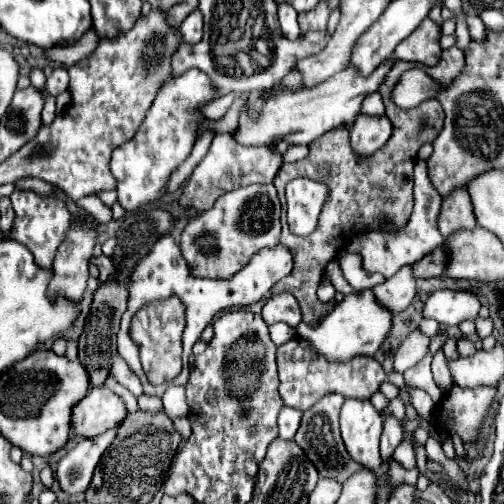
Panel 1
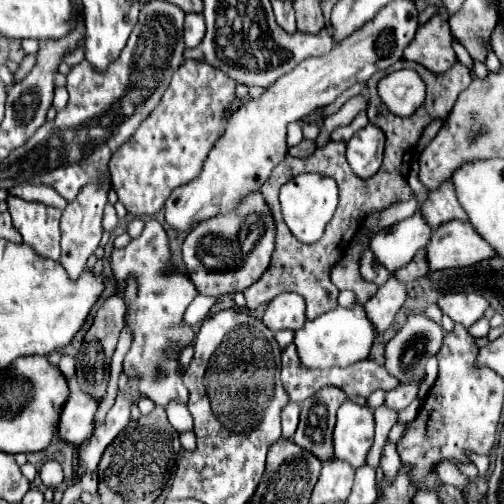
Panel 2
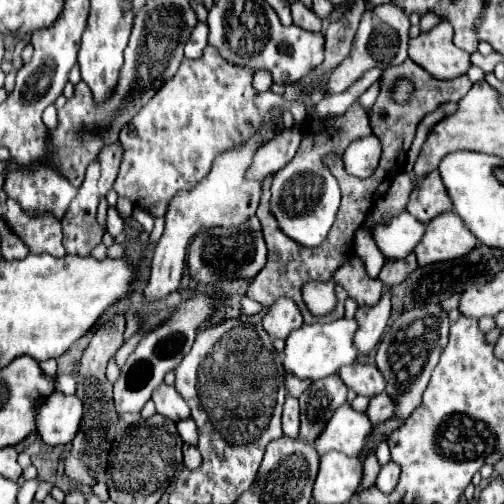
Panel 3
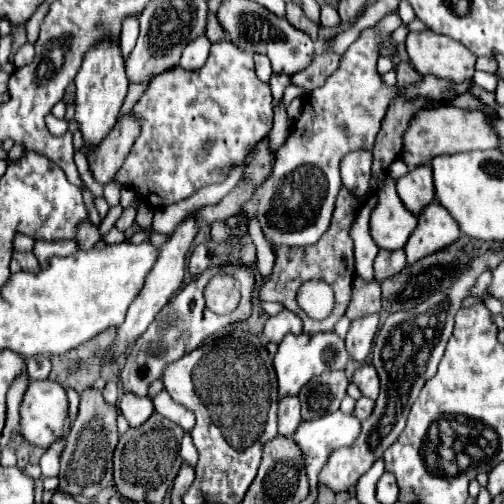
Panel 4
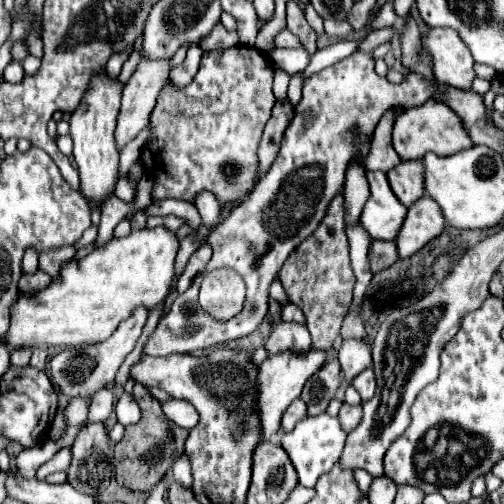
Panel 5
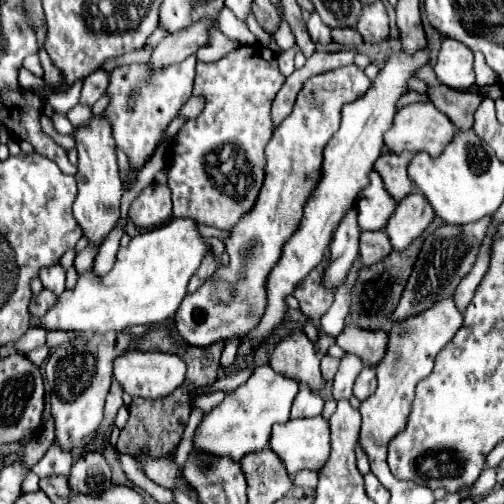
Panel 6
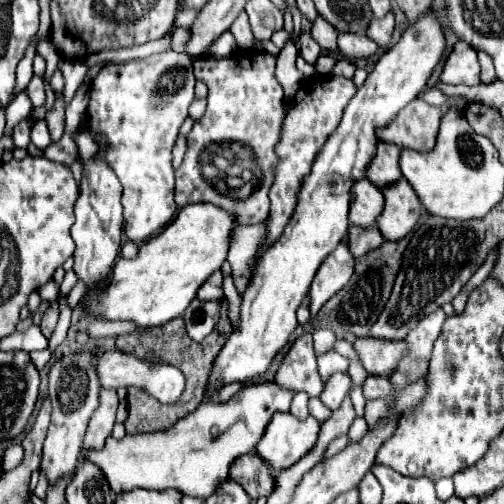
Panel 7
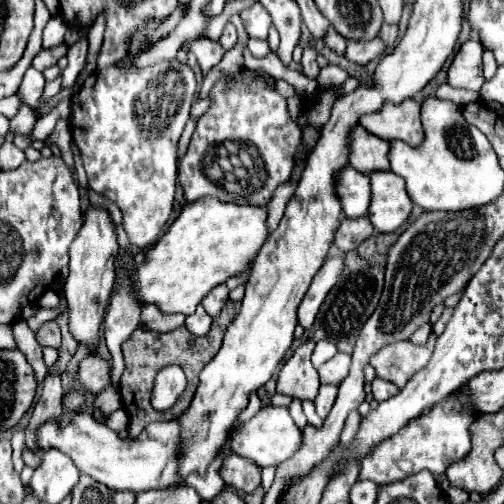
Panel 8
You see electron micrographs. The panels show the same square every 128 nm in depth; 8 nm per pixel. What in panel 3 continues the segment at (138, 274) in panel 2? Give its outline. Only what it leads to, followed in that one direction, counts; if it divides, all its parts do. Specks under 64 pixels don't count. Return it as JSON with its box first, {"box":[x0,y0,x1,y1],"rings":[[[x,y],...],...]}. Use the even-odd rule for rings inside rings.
{"box":[152,384,190,422],"rings":[[[160,384],[154,394],[152,394],[152,400],[156,404],[156,412],[178,422],[178,420],[184,420],[190,416],[190,408],[186,404],[186,400],[178,394],[178,390],[174,386],[166,386],[166,384]]]}

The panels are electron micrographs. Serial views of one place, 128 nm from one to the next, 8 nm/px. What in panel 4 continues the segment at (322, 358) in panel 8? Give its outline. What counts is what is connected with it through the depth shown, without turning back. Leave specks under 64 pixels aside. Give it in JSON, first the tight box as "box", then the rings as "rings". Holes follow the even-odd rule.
{"box":[352,198,378,280],"rings":[[[368,198],[366,204],[360,208],[360,214],[356,222],[352,224],[352,240],[354,240],[354,256],[356,256],[356,272],[364,280],[374,280],[374,258],[378,254],[378,246],[372,240],[368,232],[368,220],[372,214],[372,208],[376,206],[376,198]]]}

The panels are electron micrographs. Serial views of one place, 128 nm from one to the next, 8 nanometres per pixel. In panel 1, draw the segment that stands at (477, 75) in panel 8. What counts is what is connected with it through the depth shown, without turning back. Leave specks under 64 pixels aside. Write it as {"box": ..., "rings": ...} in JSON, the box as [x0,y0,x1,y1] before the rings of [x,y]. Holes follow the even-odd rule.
{"box":[394,18,440,66],"rings":[[[428,18],[424,24],[420,24],[420,28],[416,28],[416,32],[412,32],[412,36],[408,36],[408,40],[396,46],[394,58],[432,66],[436,60],[440,60],[440,52],[440,28]]]}

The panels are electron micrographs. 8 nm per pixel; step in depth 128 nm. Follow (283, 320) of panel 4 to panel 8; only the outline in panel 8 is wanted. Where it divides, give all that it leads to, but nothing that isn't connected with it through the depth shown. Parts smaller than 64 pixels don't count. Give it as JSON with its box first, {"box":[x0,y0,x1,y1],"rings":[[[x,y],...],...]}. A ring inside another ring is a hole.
{"box":[276,340,318,400],"rings":[[[308,340],[300,344],[292,358],[286,360],[286,364],[280,370],[278,376],[278,386],[276,392],[288,394],[290,398],[300,398],[300,400],[314,400],[318,394],[318,372],[310,362],[314,350],[314,342]]]}

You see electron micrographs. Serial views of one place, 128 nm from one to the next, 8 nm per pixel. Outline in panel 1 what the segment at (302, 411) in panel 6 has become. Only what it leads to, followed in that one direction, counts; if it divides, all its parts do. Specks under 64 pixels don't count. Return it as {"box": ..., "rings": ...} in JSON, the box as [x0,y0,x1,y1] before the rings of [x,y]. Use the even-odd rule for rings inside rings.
{"box":[278,408,300,440],"rings":[[[282,408],[280,416],[278,416],[278,428],[280,428],[280,438],[284,440],[292,440],[298,426],[300,426],[300,410],[292,410],[292,408]]]}

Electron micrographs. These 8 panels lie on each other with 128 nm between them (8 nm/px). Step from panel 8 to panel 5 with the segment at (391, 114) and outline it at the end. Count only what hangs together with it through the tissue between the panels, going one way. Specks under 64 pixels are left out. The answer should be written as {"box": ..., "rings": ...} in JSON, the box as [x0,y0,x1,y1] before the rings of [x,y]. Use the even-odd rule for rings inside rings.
{"box":[392,100,474,160],"rings":[[[428,100],[422,106],[404,110],[394,122],[392,144],[402,160],[422,160],[426,152],[434,152],[438,156],[452,156],[460,150],[474,146],[468,132],[464,130],[462,118],[448,104],[442,104],[438,100]]]}

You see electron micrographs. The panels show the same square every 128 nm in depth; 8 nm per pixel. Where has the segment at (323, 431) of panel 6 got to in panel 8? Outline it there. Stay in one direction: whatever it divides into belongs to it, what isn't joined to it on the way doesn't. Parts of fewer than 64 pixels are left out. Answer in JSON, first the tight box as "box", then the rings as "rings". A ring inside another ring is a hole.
{"box":[230,406,302,468],"rings":[[[266,406],[254,418],[250,418],[248,422],[240,424],[234,430],[230,446],[232,446],[234,454],[246,456],[246,460],[252,460],[260,468],[278,466],[284,460],[292,458],[300,450],[300,446],[302,446],[302,430],[294,424],[288,408],[284,408],[284,406],[280,406],[280,408]]]}

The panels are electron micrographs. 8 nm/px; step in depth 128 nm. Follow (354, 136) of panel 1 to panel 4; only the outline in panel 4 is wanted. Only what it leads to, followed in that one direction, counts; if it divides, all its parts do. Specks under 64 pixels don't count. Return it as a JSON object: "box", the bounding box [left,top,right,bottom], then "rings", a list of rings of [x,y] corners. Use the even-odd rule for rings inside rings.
{"box":[340,150,372,198],"rings":[[[370,150],[348,152],[340,164],[342,184],[346,188],[352,188],[352,192],[356,192],[356,196],[366,198],[368,184],[370,184],[370,168],[372,168],[372,152]]]}

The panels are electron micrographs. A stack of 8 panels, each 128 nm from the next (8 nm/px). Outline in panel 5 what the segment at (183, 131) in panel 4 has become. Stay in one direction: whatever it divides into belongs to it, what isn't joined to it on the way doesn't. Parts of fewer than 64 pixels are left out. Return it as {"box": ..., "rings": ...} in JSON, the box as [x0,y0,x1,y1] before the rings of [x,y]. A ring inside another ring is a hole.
{"box":[140,46,274,204],"rings":[[[234,46],[218,52],[206,52],[190,84],[176,88],[166,82],[150,116],[152,128],[148,152],[144,148],[140,154],[140,160],[144,168],[148,168],[152,180],[152,198],[176,198],[192,202],[198,192],[210,190],[218,196],[220,204],[226,204],[248,196],[258,170],[256,150],[274,106],[272,80],[274,68],[268,64],[268,56],[264,52],[248,46]]]}

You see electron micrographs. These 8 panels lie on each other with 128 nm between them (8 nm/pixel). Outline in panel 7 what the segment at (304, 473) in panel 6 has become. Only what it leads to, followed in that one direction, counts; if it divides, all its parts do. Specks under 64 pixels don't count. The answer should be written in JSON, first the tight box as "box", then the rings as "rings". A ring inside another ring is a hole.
{"box":[325,435,349,459],"rings":[[[346,435],[345,436],[339,436],[337,438],[335,438],[329,444],[329,446],[326,450],[325,459],[331,458],[335,454],[337,454],[338,452],[343,450],[347,446],[348,442],[349,442],[349,440],[348,440],[348,437]]]}

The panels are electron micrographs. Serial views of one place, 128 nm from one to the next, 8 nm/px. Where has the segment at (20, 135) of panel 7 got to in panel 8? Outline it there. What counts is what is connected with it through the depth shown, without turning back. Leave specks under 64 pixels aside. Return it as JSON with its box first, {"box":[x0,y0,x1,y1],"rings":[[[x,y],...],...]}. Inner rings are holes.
{"box":[10,74,62,136],"rings":[[[60,74],[55,80],[47,82],[41,99],[47,101],[49,98],[58,94],[61,91],[61,83],[62,74]],[[22,104],[22,106],[18,108],[18,114],[10,120],[10,132],[12,132],[12,134],[30,136],[34,124],[36,124],[36,116],[34,116],[32,108],[30,108],[28,104]]]}

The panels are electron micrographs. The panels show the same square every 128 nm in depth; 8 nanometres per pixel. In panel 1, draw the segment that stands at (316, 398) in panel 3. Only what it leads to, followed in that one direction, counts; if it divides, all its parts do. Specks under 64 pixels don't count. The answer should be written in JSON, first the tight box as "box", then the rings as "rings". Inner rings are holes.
{"box":[294,394,364,484],"rings":[[[340,394],[324,396],[314,408],[310,408],[302,414],[302,424],[300,424],[300,430],[296,432],[296,438],[294,438],[296,444],[306,452],[310,462],[316,466],[320,478],[332,478],[340,484],[344,480],[348,480],[348,476],[352,476],[354,472],[364,468],[362,464],[352,460],[352,456],[348,454],[348,450],[342,442],[340,426],[338,426],[338,414],[340,414],[342,404],[344,404],[344,396],[340,396]]]}

